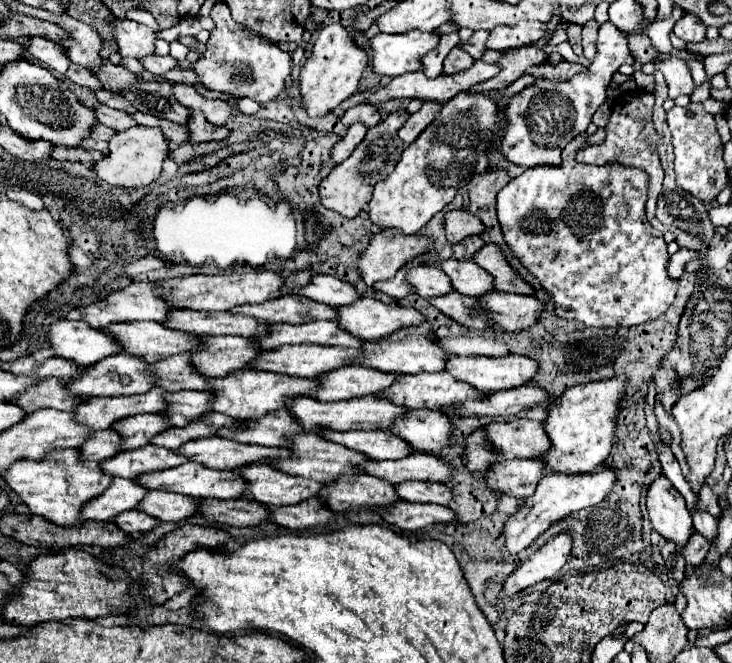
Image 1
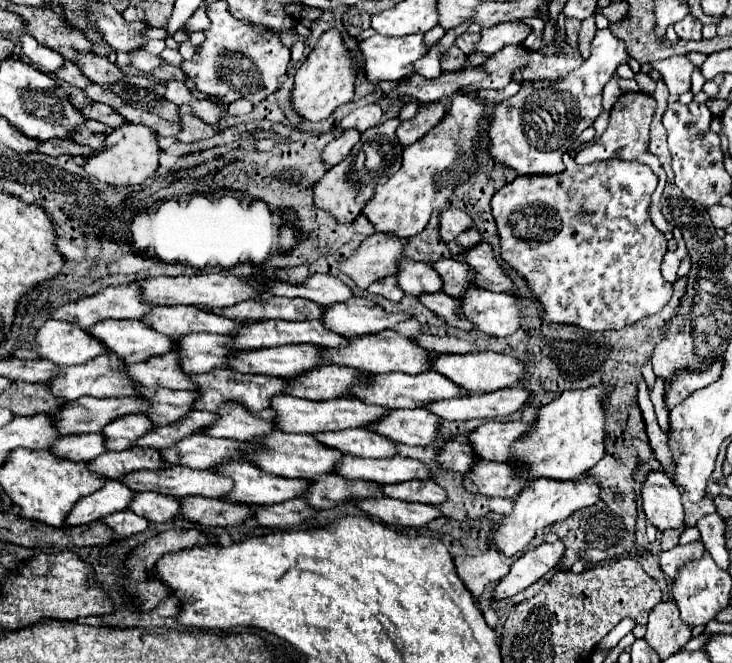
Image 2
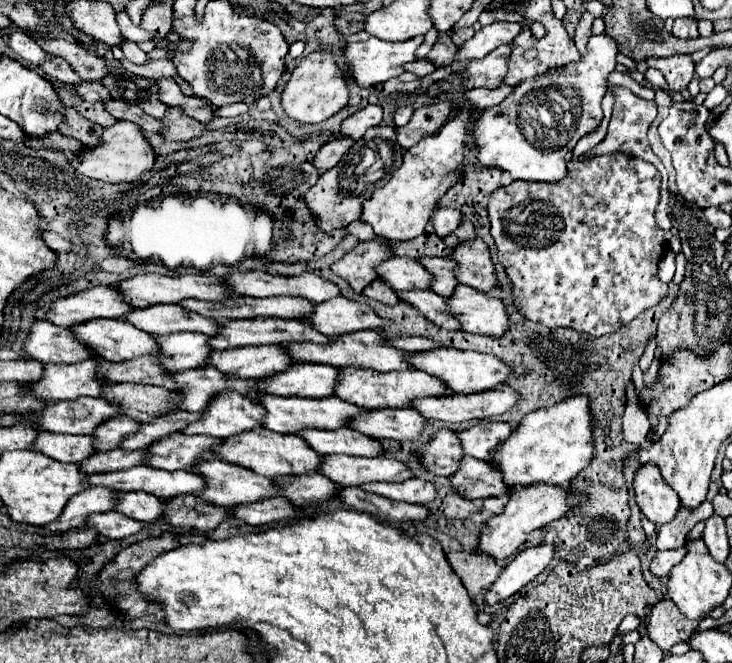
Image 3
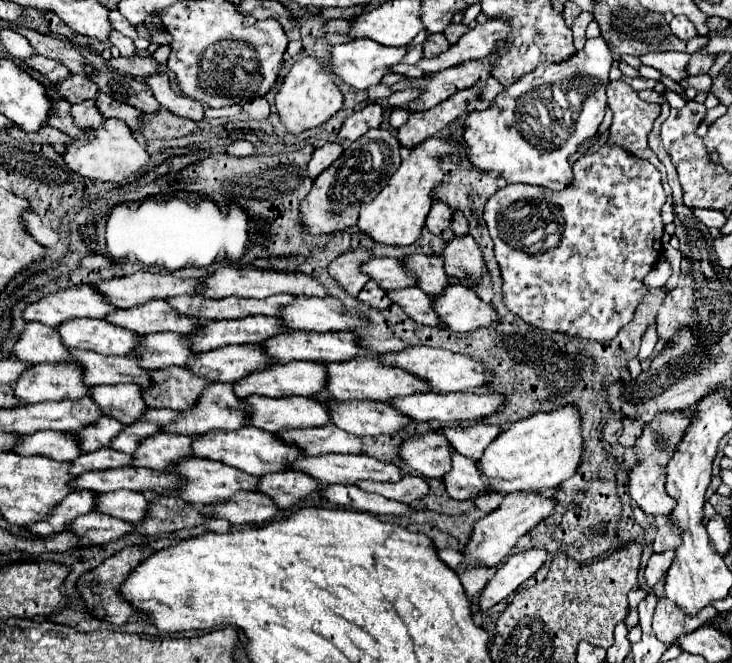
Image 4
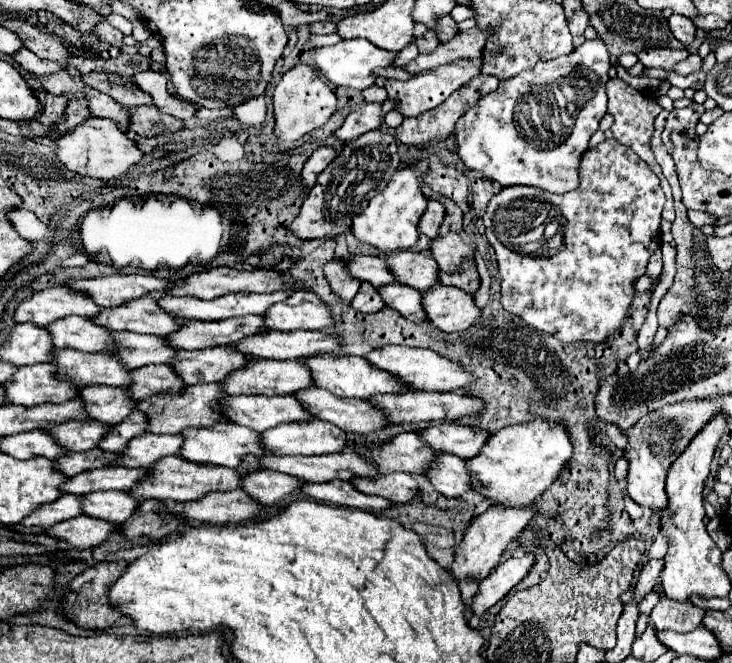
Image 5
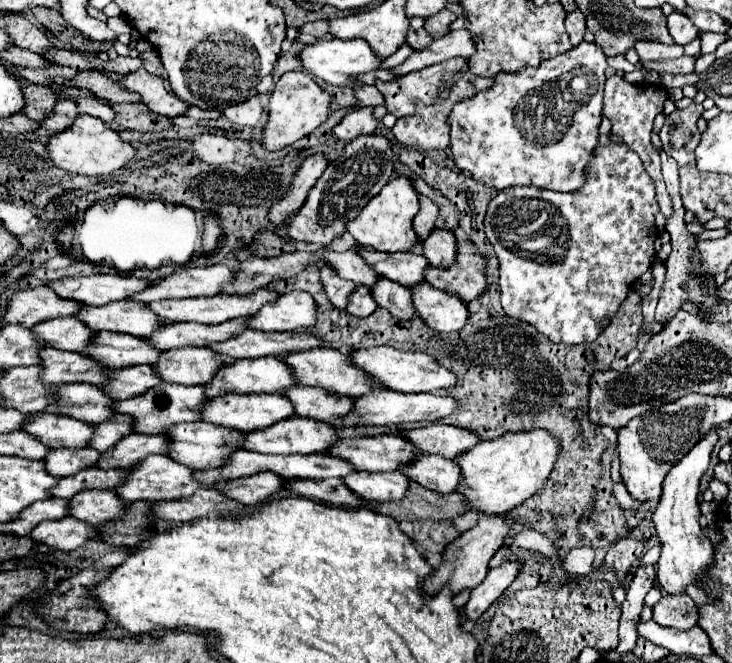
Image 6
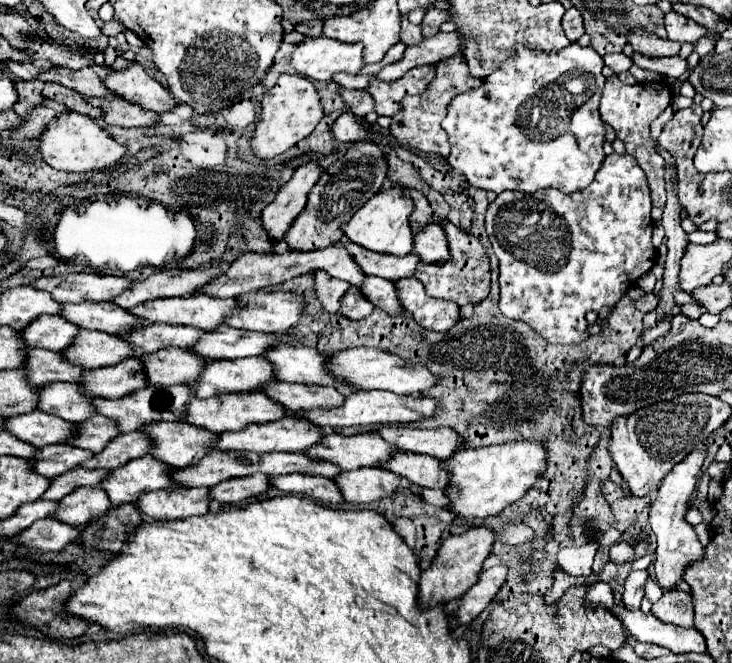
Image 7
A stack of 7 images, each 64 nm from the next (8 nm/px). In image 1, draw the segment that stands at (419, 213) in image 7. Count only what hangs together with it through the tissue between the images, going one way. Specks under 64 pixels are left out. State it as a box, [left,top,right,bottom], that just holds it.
[444,210,484,244]

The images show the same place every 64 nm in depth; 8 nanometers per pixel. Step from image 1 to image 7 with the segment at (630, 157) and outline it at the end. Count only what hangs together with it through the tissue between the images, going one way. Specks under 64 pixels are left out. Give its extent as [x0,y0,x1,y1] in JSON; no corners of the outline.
[600,78,672,208]

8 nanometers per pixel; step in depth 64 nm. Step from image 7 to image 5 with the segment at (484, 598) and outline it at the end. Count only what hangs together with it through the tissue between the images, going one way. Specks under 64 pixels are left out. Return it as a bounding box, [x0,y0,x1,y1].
[472,554,534,616]

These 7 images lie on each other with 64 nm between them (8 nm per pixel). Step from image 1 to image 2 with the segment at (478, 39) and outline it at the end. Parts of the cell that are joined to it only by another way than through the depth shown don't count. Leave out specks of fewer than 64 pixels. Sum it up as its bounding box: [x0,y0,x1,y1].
[456,32,478,54]

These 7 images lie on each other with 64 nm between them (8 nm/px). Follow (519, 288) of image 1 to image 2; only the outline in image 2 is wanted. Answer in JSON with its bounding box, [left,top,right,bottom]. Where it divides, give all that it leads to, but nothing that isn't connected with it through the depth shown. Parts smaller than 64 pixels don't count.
[464,242,512,292]

